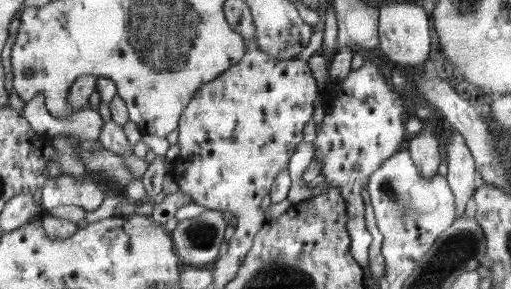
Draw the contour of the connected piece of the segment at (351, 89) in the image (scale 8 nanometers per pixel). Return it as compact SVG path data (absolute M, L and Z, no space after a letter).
M366 61L357 70L352 70L344 80L342 101L332 103L331 112L325 114L324 123L316 131L316 138L313 141L316 146L315 159L321 163L321 175L325 177L327 189L341 187L343 196L347 200L347 210L350 215L347 229L351 234L351 252L362 267L370 265L370 245L372 245L372 233L366 227L366 200L363 191L377 168L405 148L406 139L409 138L404 125L406 118L406 105L398 95L398 91L394 91L388 85L388 81L382 75L382 69L376 63Z

